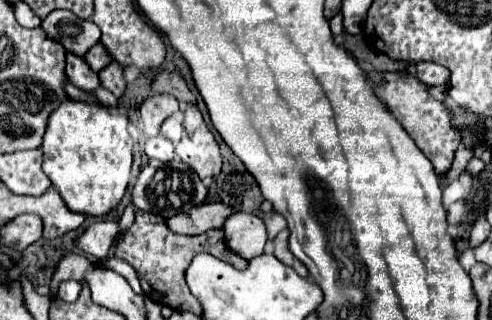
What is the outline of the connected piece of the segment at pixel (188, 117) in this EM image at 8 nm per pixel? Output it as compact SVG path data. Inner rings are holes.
M189 105L185 109L183 127L185 127L185 133L183 133L183 139L175 147L175 153L201 179L217 177L221 173L219 145L195 105Z

